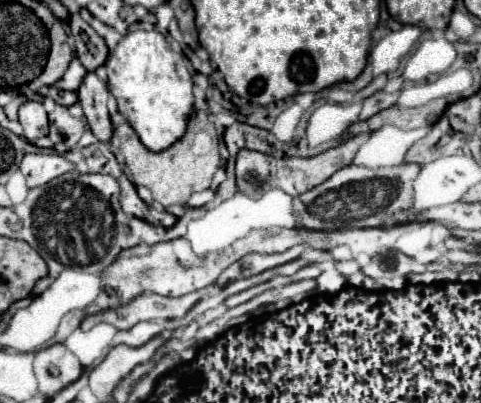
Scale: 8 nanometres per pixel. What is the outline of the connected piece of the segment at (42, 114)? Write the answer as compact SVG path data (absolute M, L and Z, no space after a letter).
M24 102L20 106L20 124L26 140L36 140L48 134L48 114L40 102Z

